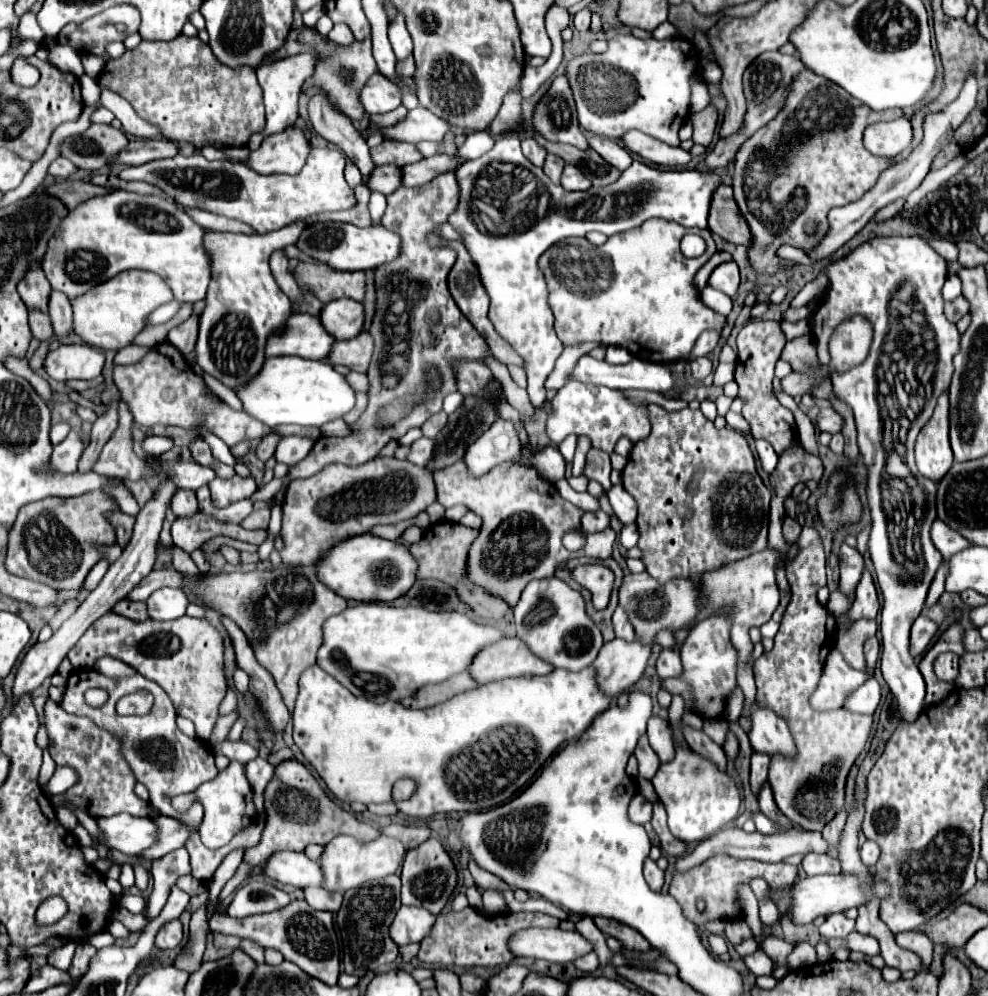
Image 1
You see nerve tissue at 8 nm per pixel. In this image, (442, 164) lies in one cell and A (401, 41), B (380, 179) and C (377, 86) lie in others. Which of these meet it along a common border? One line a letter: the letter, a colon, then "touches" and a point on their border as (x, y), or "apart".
A: apart
B: touches (401, 177)
C: apart

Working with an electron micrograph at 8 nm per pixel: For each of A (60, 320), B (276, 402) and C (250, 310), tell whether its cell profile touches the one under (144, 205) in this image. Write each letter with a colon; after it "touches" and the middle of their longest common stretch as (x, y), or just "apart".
A: touches (62, 292)
B: apart
C: touches (209, 263)

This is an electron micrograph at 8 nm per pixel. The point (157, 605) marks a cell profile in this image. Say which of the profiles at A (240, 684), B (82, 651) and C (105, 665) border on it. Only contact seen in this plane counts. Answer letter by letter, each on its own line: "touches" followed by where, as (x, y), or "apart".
A: apart
B: touches (166, 620)
C: apart

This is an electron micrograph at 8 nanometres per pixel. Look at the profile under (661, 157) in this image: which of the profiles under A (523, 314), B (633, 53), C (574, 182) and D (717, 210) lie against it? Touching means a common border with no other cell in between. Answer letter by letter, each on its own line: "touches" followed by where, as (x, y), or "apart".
A: touches (659, 166)
B: touches (650, 136)
C: apart
D: apart

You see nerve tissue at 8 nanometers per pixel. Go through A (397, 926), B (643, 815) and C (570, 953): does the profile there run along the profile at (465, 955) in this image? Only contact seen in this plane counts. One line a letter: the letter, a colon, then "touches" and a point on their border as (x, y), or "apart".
A: touches (431, 930)
B: apart
C: touches (525, 928)

